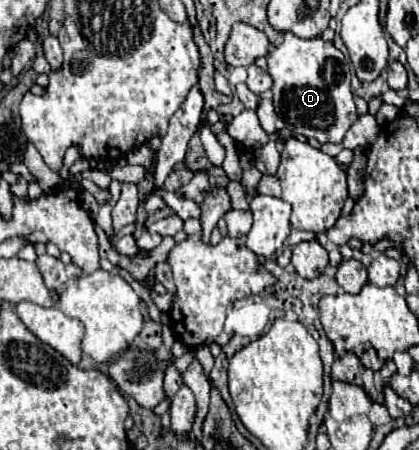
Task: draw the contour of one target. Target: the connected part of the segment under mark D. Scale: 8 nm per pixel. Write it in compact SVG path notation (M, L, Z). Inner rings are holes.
M286 32L284 42L268 54L268 72L274 80L272 100L276 114L294 134L314 138L320 144L340 144L344 134L358 120L354 94L350 90L350 64L332 42L324 42L322 38L302 40Z

